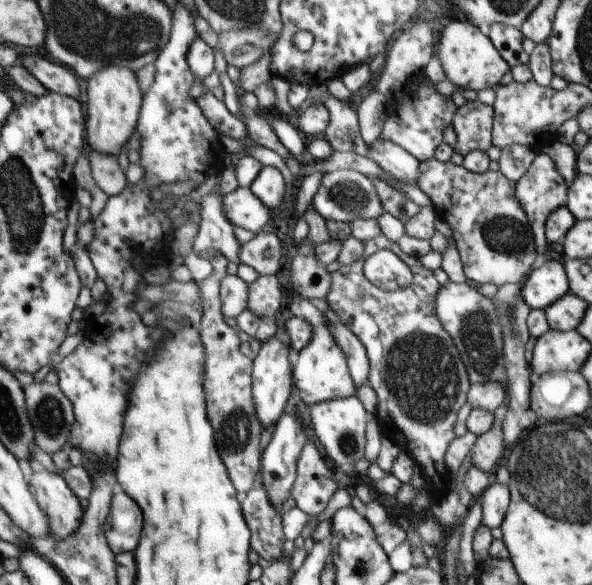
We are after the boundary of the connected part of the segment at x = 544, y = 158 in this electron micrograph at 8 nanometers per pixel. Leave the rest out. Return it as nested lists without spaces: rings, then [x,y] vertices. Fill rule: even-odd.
[[[543,153],[535,155],[533,161],[529,164],[527,171],[514,182],[515,199],[518,200],[522,210],[526,212],[526,218],[530,220],[531,229],[534,231],[534,244],[540,255],[545,249],[545,238],[543,235],[543,223],[546,219],[566,202],[565,199],[565,181],[561,179],[562,174],[557,170],[554,160]]]

